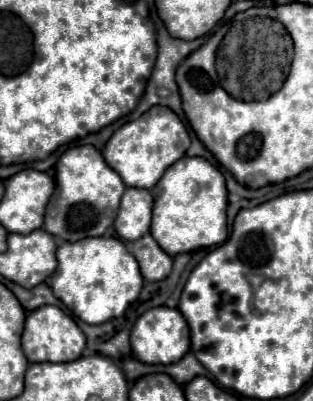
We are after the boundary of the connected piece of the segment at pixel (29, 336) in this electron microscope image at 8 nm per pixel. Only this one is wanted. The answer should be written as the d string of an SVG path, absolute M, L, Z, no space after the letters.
M44 305L44 307L26 315L26 325L24 325L24 333L22 333L22 349L30 363L74 361L82 355L84 347L86 347L84 333L74 323L74 319L70 315L66 315L60 307Z

